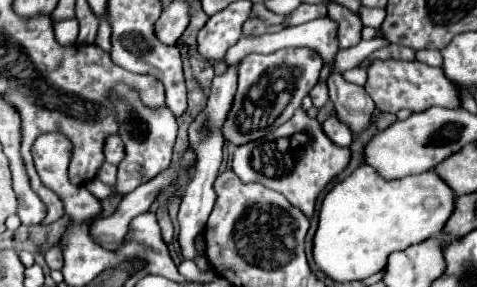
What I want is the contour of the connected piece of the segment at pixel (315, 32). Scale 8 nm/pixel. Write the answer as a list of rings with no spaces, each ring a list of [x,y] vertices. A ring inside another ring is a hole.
[[[328,16],[326,18],[320,18],[320,20],[312,20],[312,22],[306,22],[306,24],[300,24],[300,26],[292,26],[292,28],[284,28],[280,32],[274,32],[274,34],[264,34],[264,36],[256,36],[256,38],[240,38],[232,48],[228,48],[226,52],[226,58],[224,60],[212,60],[210,64],[238,64],[244,56],[252,54],[252,52],[262,52],[262,54],[268,54],[268,52],[276,52],[278,48],[288,48],[288,46],[306,46],[306,48],[312,48],[316,50],[322,60],[328,64],[334,60],[336,52],[338,52],[338,38],[336,38],[336,22],[332,22]]]

